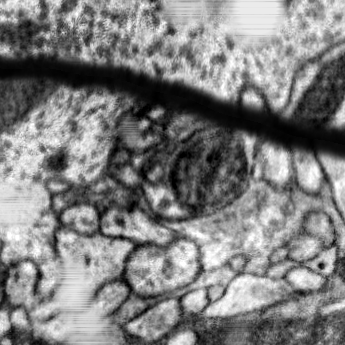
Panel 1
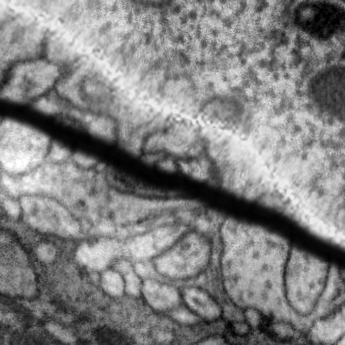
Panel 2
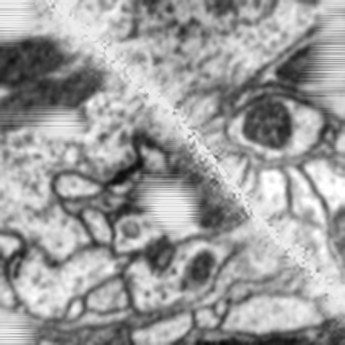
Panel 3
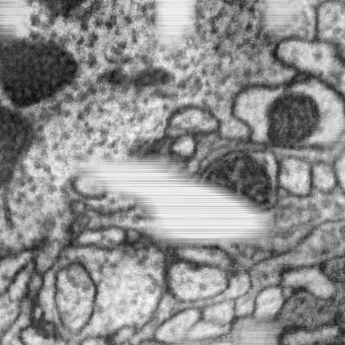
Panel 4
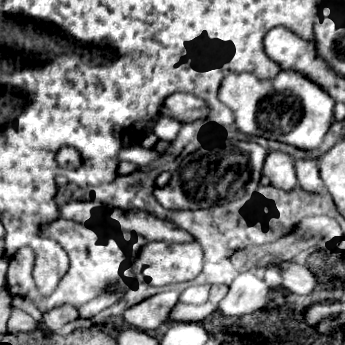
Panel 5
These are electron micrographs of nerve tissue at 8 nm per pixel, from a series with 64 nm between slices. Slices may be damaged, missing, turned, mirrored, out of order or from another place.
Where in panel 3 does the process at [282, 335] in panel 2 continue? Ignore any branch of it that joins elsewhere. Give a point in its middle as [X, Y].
[76, 309]

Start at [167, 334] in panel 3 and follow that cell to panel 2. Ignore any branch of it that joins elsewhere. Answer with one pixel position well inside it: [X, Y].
[197, 301]

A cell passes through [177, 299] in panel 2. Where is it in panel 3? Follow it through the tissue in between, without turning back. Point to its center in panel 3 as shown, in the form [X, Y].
[204, 318]

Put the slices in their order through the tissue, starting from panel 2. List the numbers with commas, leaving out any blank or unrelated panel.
2, 4, 5, 1, 3

